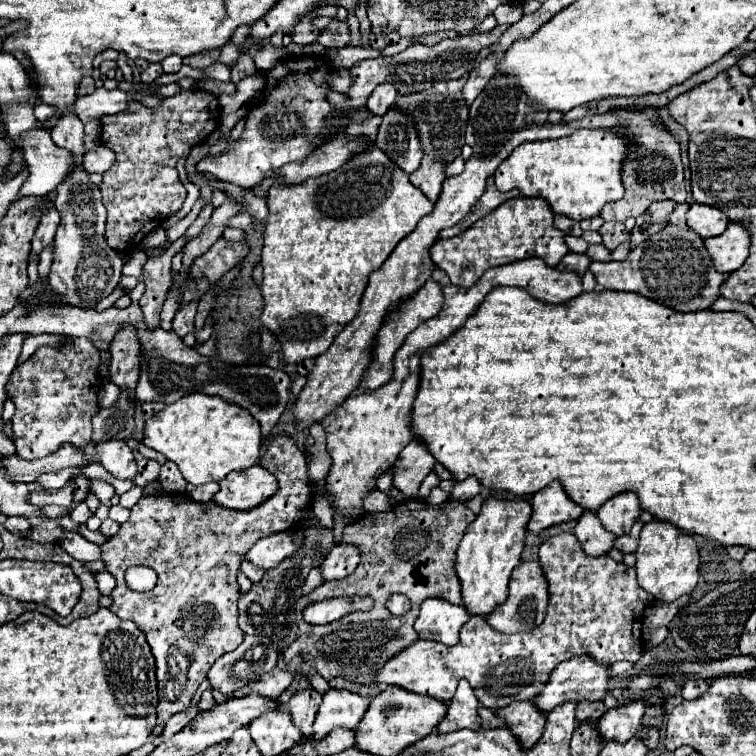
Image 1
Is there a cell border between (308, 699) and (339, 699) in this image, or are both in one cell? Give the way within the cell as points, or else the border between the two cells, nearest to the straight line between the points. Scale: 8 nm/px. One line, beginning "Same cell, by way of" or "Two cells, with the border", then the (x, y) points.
Two cells, with the border (312, 739), (313, 723), (316, 714), (318, 713), (320, 704), (322, 703), (323, 695)

